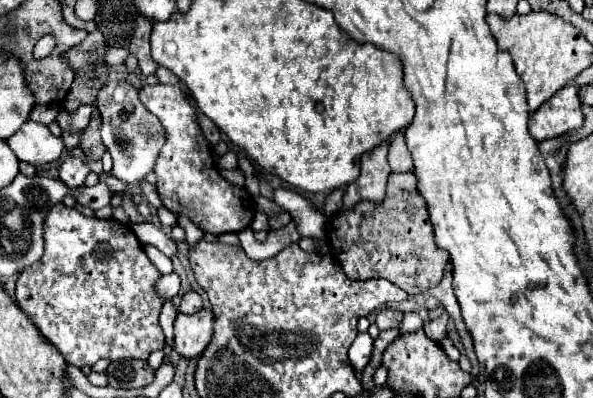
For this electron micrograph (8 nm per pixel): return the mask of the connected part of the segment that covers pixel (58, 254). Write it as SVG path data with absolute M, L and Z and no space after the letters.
M56 204L48 216L46 216L46 224L44 224L44 256L32 266L28 268L28 272L22 272L18 276L18 282L16 282L16 300L18 300L18 306L22 308L24 314L28 314L28 318L36 324L36 328L42 332L42 336L46 336L58 350L60 354L64 356L64 360L68 364L74 364L78 368L84 368L84 366L92 366L96 364L98 360L106 358L106 360L122 360L122 358L134 358L134 360L146 360L154 350L162 350L164 348L164 334L162 334L162 328L158 324L158 316L160 316L160 308L162 308L162 300L156 296L154 292L154 284L158 280L158 270L156 266L148 260L146 252L142 250L138 238L134 236L134 232L116 222L116 220L98 220L98 218L86 218L82 214L76 212L76 208L68 208L64 204Z

